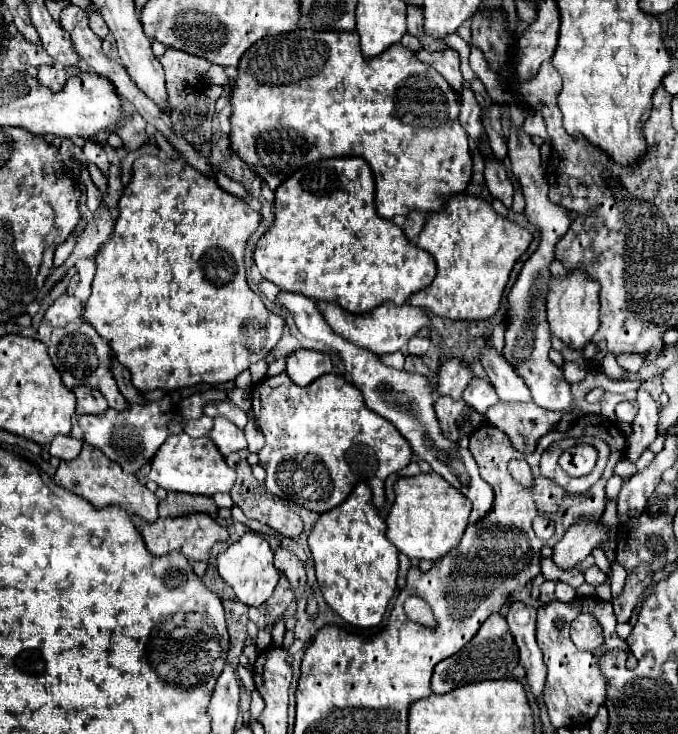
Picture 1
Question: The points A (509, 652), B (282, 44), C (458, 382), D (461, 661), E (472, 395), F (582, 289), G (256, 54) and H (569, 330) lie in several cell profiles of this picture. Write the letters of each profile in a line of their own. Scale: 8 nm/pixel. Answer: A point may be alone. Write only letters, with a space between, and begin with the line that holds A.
A D
B G
C
E
F H

